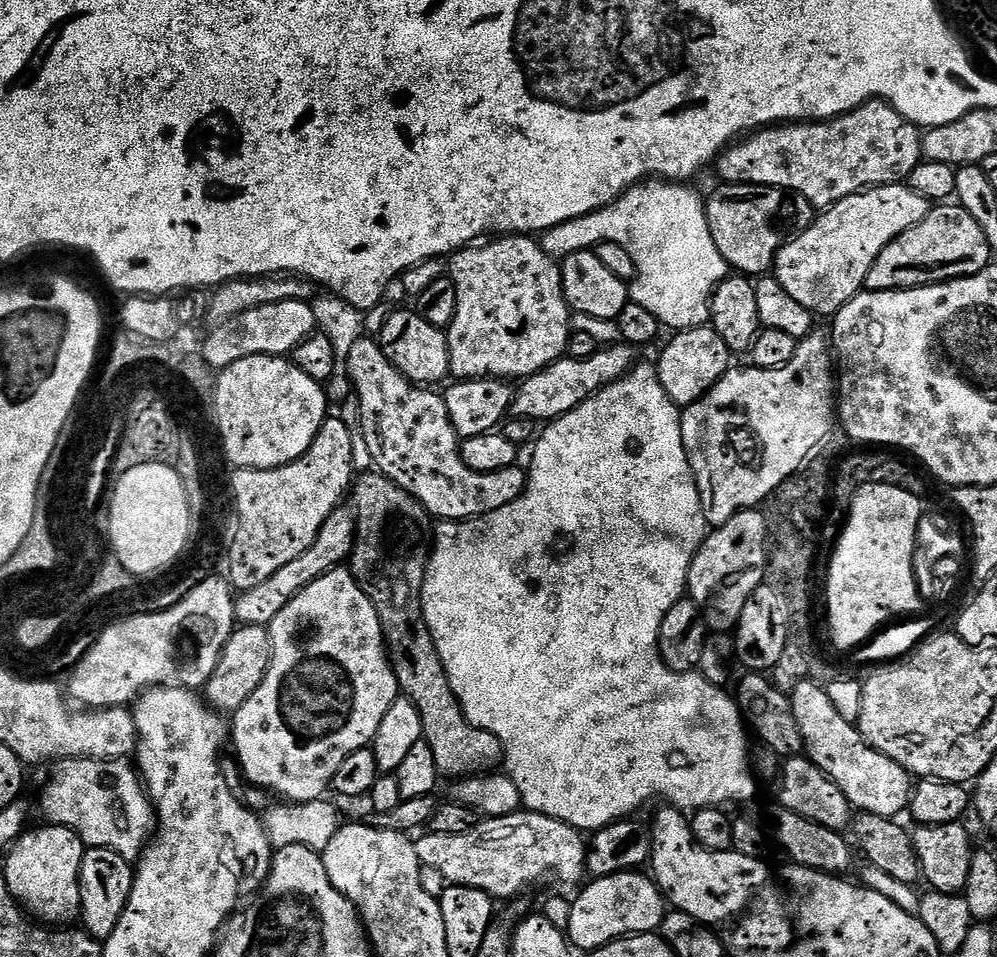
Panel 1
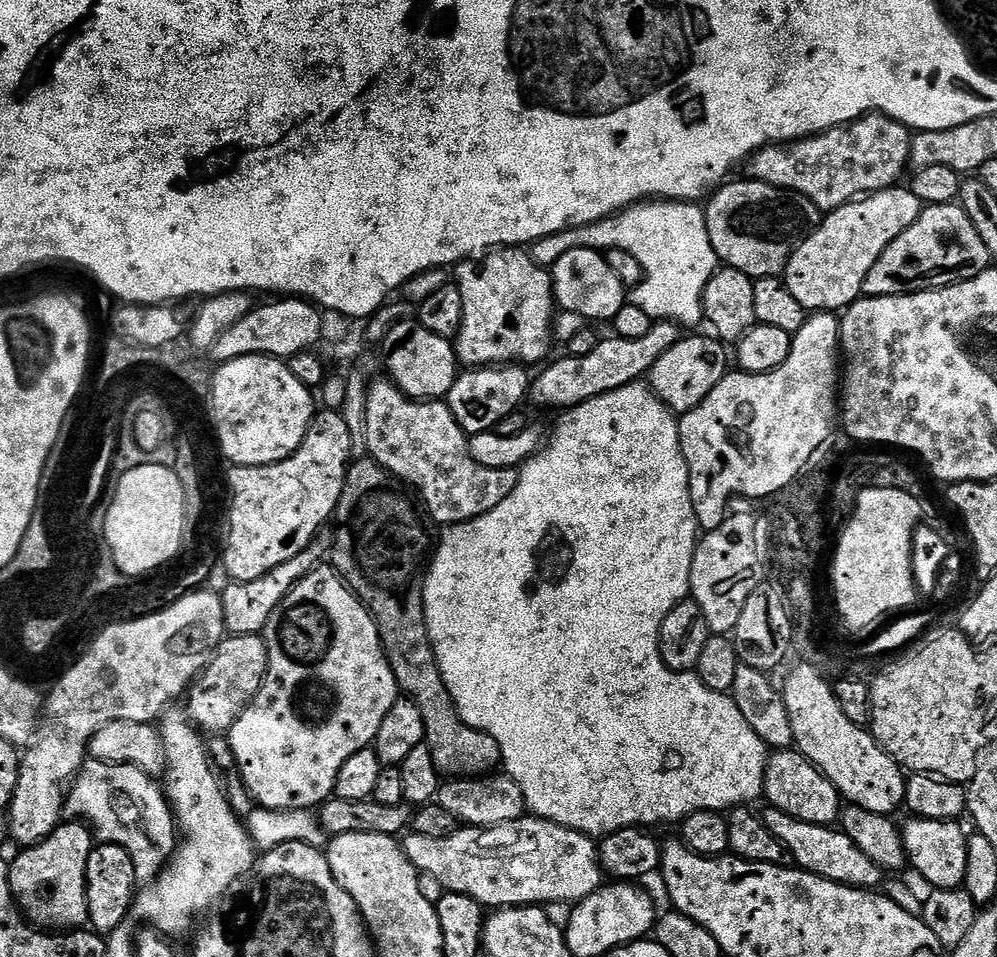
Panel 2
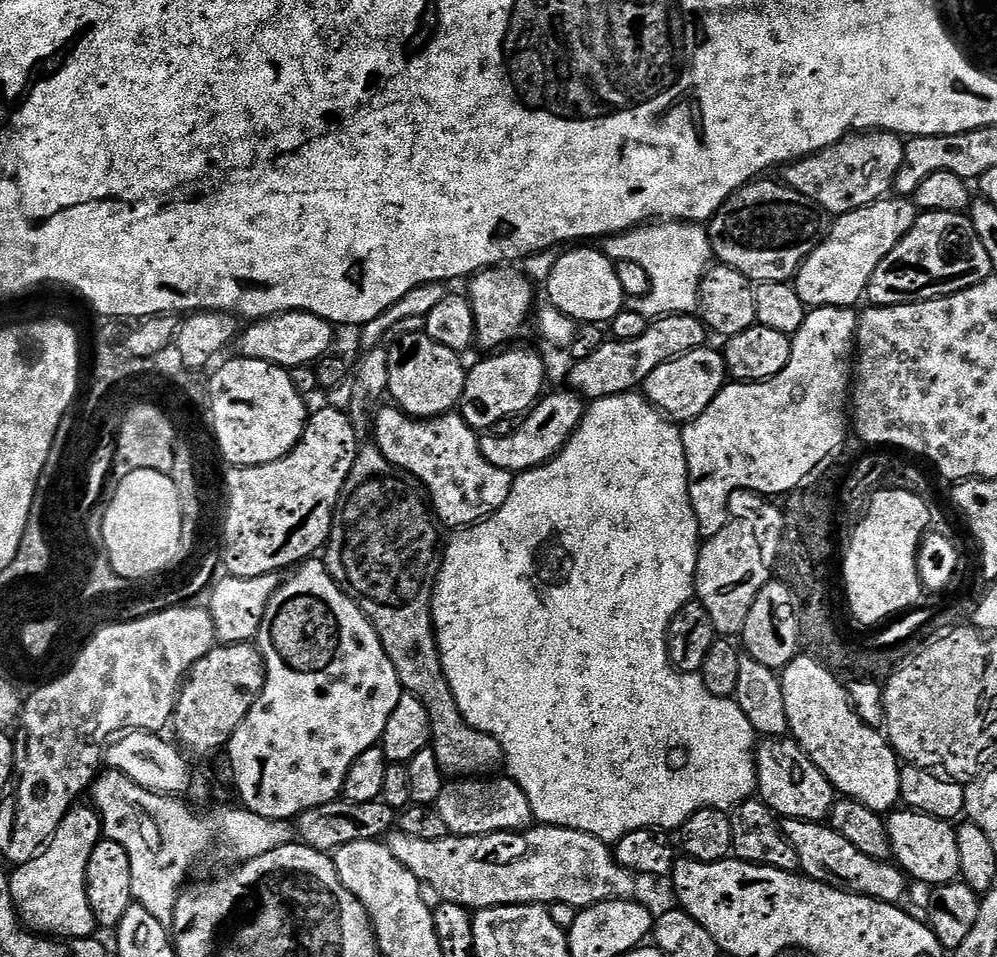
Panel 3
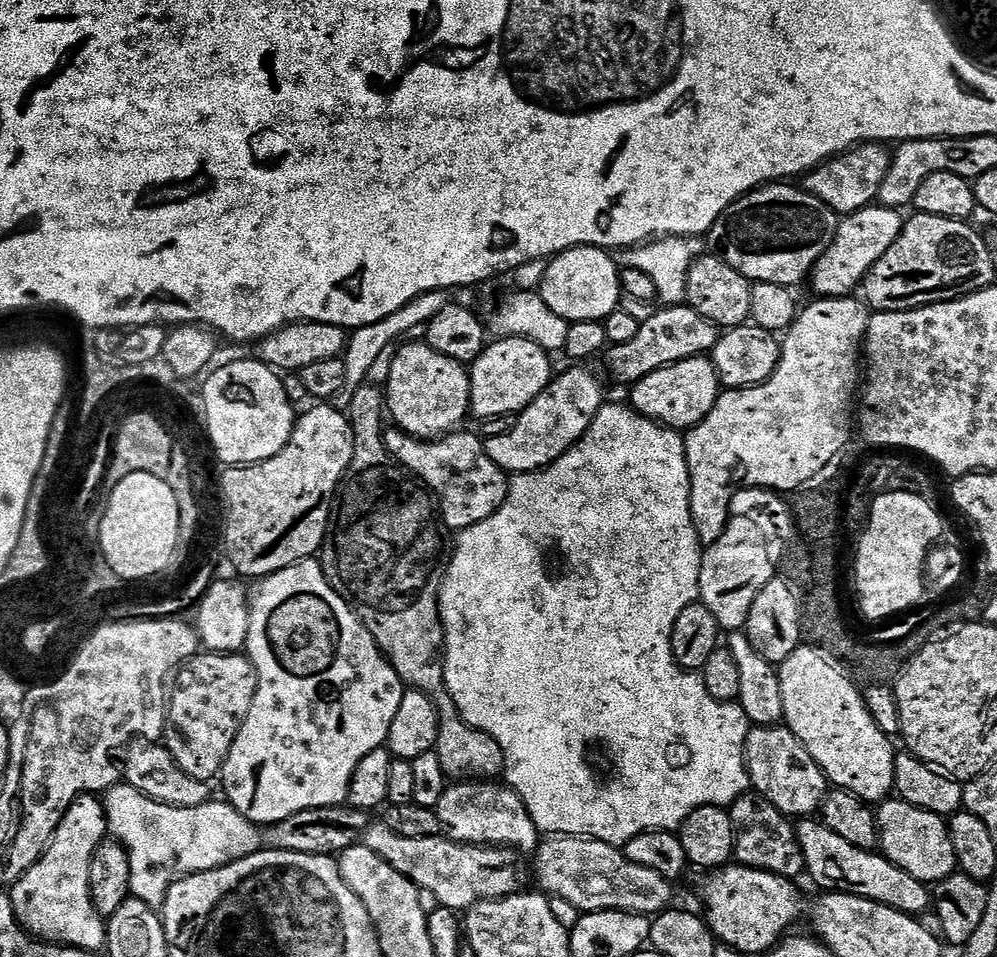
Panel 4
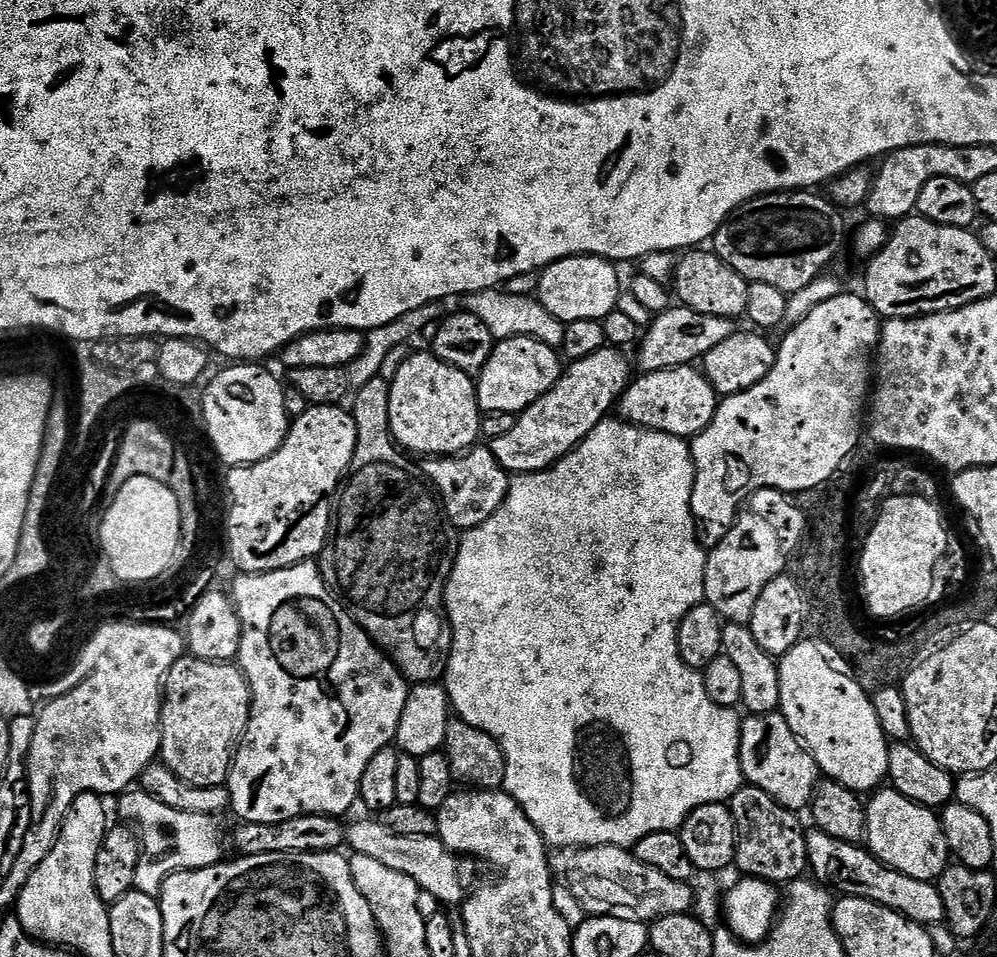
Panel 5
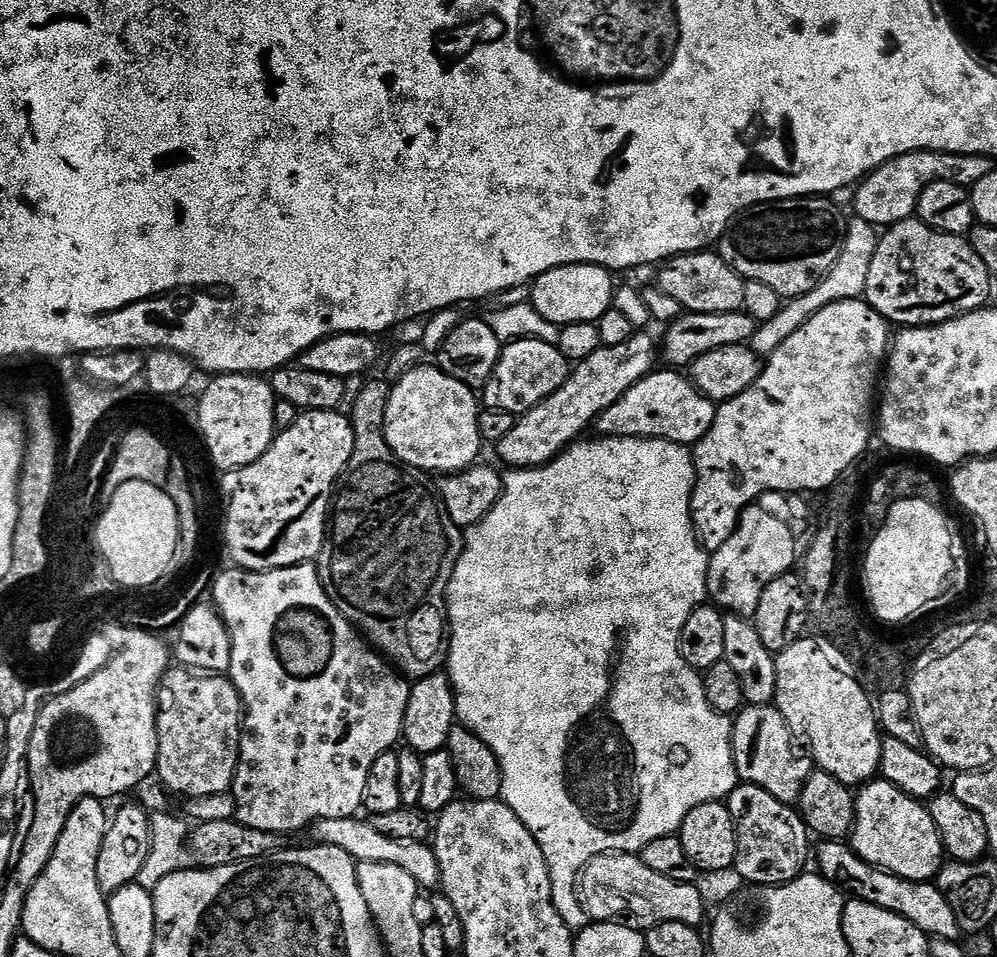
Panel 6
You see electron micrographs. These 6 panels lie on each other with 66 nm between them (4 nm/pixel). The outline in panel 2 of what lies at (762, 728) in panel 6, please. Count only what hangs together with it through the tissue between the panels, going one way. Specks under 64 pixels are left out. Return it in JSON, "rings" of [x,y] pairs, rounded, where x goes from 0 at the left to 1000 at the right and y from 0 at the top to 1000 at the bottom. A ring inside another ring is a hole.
{"rings":[[[778,784],[771,789],[768,795],[768,801],[764,807],[764,828],[765,831],[766,828],[770,831],[769,839],[773,841],[773,843],[784,846],[804,859],[835,863],[842,858],[845,847],[845,833],[843,827],[841,827],[841,824],[839,824],[838,821],[836,821],[800,784]]]}

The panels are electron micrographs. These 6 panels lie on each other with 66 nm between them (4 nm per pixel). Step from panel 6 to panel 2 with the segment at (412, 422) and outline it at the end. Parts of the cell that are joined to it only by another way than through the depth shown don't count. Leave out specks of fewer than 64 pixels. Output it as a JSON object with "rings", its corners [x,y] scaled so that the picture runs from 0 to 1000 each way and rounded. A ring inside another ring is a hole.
{"rings":[[[416,333],[405,334],[402,339],[397,339],[389,348],[385,351],[385,376],[383,372],[383,380],[389,383],[388,392],[391,394],[393,400],[398,401],[403,409],[406,410],[413,418],[420,418],[422,420],[437,420],[442,416],[448,415],[451,403],[455,403],[459,392],[459,377],[457,375],[457,365],[455,363],[454,356],[448,355],[447,353],[439,353],[439,349],[431,349],[431,345],[427,345],[427,341],[423,341]]]}

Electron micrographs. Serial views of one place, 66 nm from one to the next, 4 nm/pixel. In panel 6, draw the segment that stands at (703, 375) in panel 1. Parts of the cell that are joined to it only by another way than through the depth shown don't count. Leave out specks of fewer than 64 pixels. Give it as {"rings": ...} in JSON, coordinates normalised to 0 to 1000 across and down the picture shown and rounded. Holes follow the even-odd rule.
{"rings":[[[655,387],[650,392],[645,393],[640,400],[632,403],[612,428],[608,428],[598,438],[597,450],[602,456],[647,456],[653,460],[671,460],[673,464],[684,464],[687,466],[697,466],[702,459],[712,449],[712,445],[718,436],[719,423],[715,419],[709,418],[699,405],[694,401],[689,392],[678,387],[666,387],[662,389]]]}

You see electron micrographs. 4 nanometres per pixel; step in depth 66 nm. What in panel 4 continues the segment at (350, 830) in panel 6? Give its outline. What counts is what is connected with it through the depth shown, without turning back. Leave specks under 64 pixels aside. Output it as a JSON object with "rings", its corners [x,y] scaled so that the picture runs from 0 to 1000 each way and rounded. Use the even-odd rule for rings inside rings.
{"rings":[[[383,859],[370,860],[363,881],[375,888],[379,897],[391,901],[399,913],[411,917],[418,928],[431,930],[442,949],[468,951],[484,940],[502,940],[523,927],[518,908],[519,891],[512,886],[495,886],[484,882],[460,882],[442,871],[435,876],[402,876]]]}

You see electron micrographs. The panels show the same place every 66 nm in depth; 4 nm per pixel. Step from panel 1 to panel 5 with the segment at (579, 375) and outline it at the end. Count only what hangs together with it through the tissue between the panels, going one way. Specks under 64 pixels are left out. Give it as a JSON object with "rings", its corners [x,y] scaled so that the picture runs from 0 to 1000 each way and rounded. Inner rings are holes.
{"rings":[[[685,320],[669,322],[649,340],[637,365],[639,366],[638,372],[636,371],[637,383],[643,390],[647,390],[697,381],[705,377],[706,372],[712,370],[712,366],[716,366],[716,362],[728,357],[728,353],[732,353],[732,349],[736,349],[739,345],[740,339],[736,334],[716,332],[716,328],[700,328]]]}

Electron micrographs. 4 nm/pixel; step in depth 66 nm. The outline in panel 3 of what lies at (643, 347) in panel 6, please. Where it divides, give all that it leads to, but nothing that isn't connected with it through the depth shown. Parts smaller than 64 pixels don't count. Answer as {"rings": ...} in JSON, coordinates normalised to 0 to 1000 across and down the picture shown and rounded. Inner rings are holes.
{"rings":[[[573,408],[566,410],[551,409],[521,440],[520,446],[507,456],[485,454],[481,456],[483,479],[491,483],[491,487],[499,487],[499,491],[508,491],[515,495],[530,493],[541,485],[548,485],[568,466],[568,462],[578,452],[578,446],[586,436],[587,419]]]}

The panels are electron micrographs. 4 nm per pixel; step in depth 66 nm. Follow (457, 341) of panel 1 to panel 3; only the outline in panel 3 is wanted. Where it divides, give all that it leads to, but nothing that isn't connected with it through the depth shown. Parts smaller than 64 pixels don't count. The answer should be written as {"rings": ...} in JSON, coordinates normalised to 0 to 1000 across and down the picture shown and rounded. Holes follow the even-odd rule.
{"rings":[[[518,278],[487,280],[469,293],[468,311],[473,317],[473,323],[475,324],[477,359],[480,363],[489,364],[485,366],[502,366],[511,357],[521,356],[518,354],[525,349],[526,342],[532,339],[532,331],[536,326],[536,319],[534,320],[534,301],[536,301],[535,294],[531,293],[525,283]]]}

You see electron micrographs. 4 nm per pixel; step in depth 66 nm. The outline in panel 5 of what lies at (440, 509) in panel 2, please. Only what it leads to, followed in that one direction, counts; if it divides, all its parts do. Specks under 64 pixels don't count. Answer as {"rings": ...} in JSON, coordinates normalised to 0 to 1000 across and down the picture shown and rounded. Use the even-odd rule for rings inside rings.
{"rings":[[[474,466],[459,476],[435,476],[426,480],[423,492],[441,519],[450,545],[459,554],[483,550],[510,519],[512,495],[497,482],[492,467]]]}

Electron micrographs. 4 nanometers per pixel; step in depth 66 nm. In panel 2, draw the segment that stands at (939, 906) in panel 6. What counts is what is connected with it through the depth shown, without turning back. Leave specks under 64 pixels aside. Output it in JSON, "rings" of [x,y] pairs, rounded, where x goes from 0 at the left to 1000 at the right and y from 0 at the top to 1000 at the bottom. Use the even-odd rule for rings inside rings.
{"rings":[[[773,842],[767,843],[767,845],[765,845],[764,852],[768,859],[768,867],[772,867],[772,871],[776,871],[776,876],[780,876],[780,880],[784,880],[790,885],[797,906],[854,928],[879,930],[884,927],[882,925],[883,918],[885,918],[883,906],[877,901],[873,901],[873,897],[869,897],[869,892],[865,892],[865,888],[861,888],[861,884],[857,884],[857,880],[853,880],[853,876],[846,867],[840,867],[829,861],[804,859]]]}

